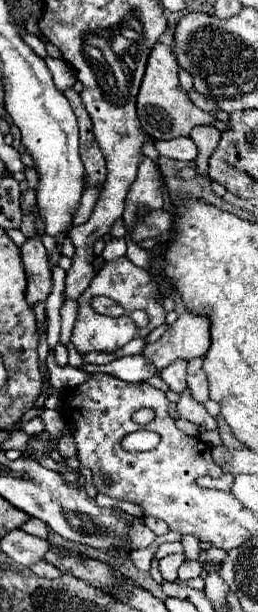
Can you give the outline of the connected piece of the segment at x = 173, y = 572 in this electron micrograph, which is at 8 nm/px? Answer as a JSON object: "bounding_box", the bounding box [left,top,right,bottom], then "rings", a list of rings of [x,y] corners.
{"bounding_box":[159,554,185,582],"rings":[[[169,554],[165,558],[159,560],[159,570],[161,570],[161,576],[167,580],[167,582],[173,582],[177,578],[177,568],[181,566],[181,562],[185,560],[185,554]]]}

